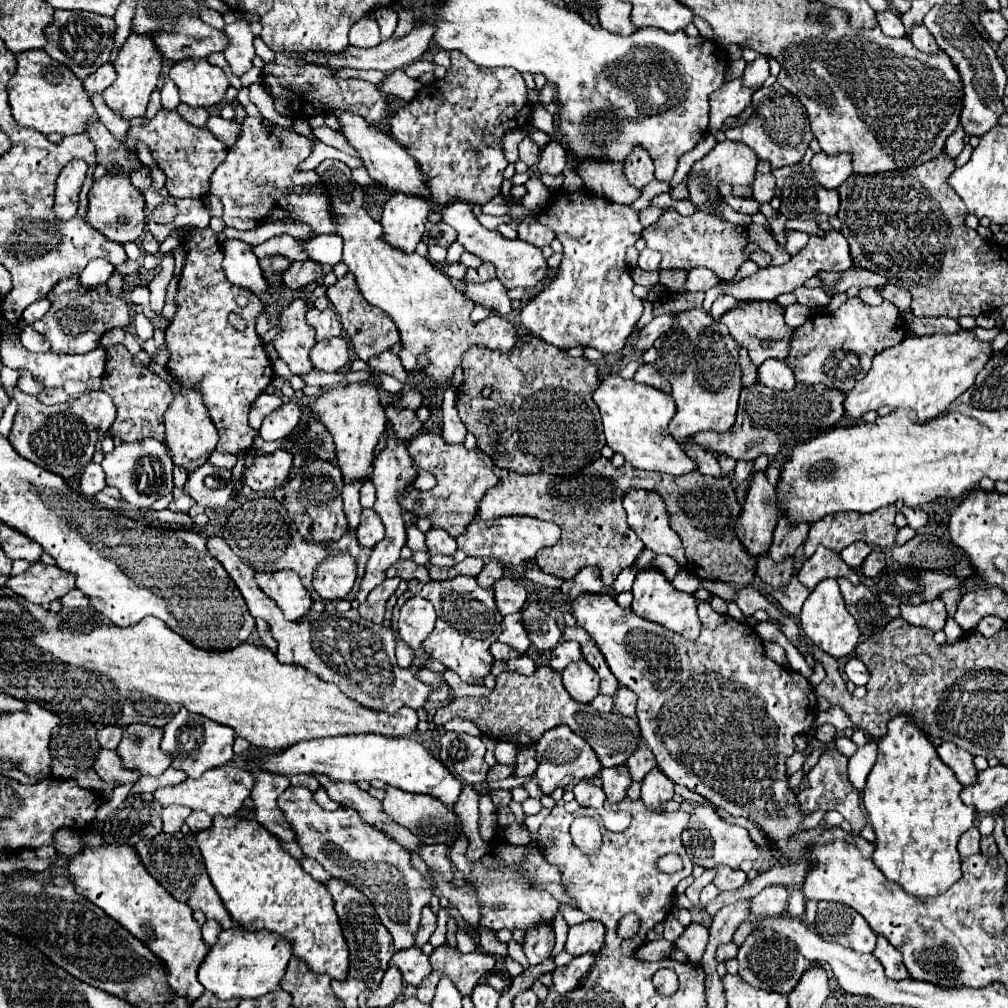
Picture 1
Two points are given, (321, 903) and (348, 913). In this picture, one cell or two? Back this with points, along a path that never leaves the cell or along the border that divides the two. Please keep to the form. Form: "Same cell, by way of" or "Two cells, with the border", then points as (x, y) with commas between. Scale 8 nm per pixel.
Two cells, with the border (326, 884), (329, 893), (332, 895), (335, 911), (337, 912), (342, 927), (342, 932), (345, 936), (346, 946), (348, 946), (350, 959), (348, 977)

